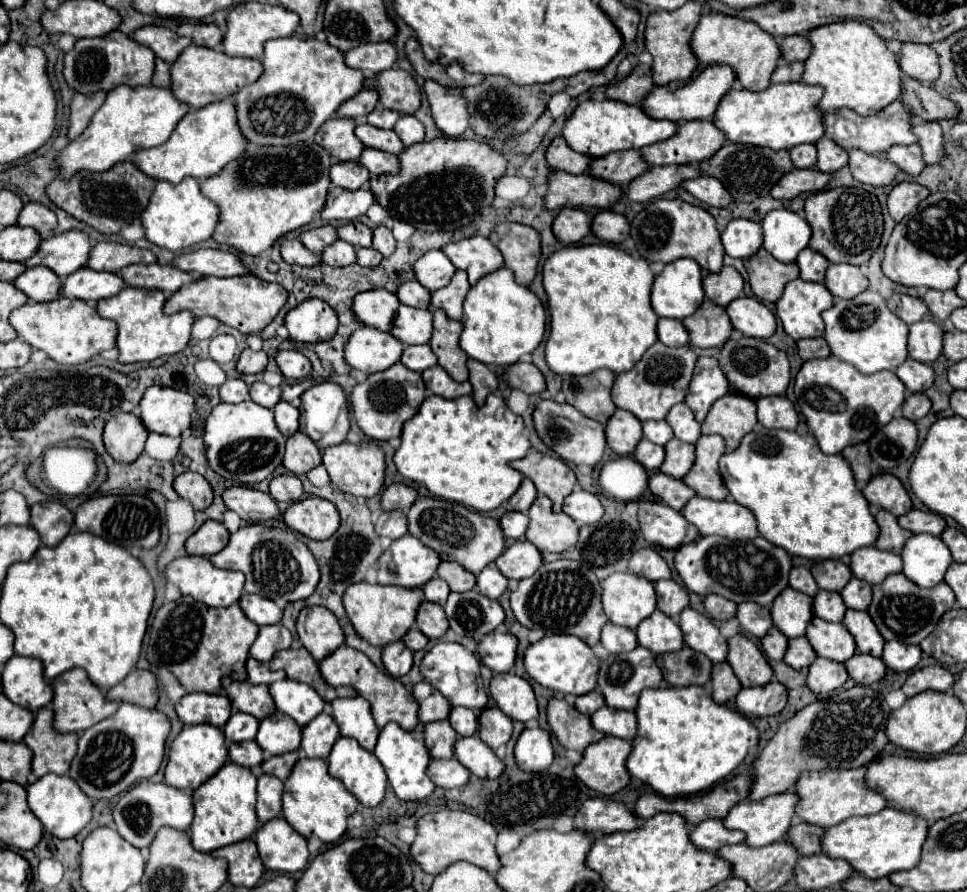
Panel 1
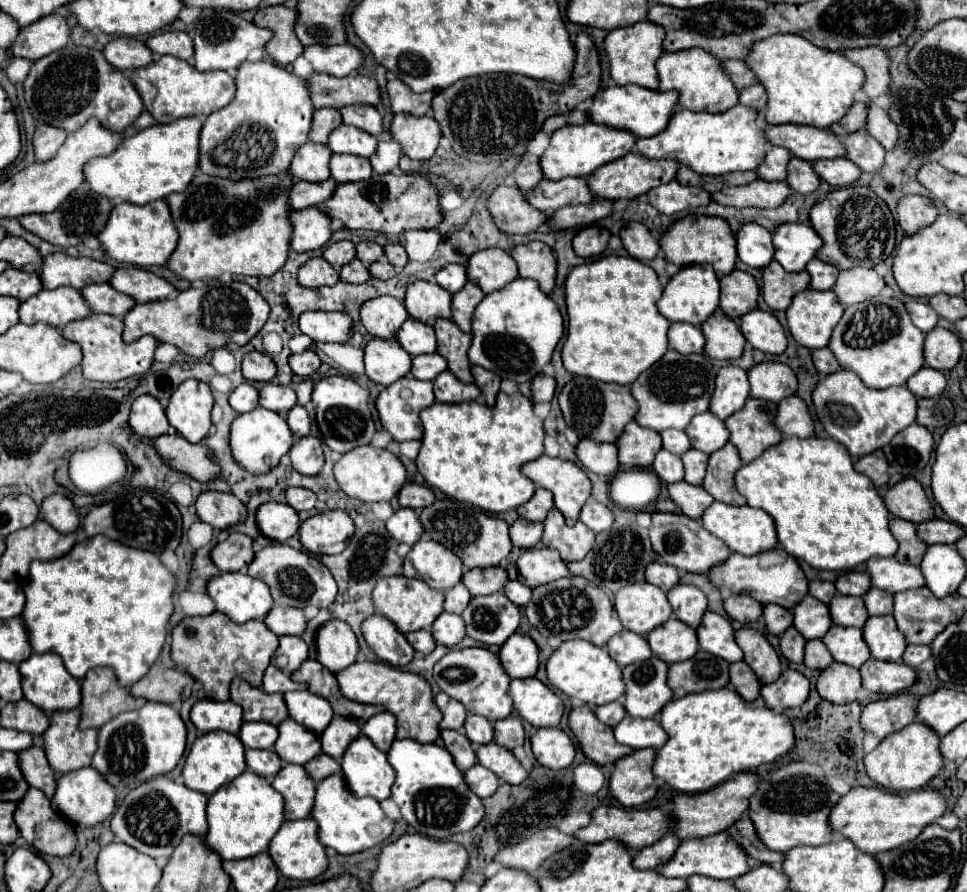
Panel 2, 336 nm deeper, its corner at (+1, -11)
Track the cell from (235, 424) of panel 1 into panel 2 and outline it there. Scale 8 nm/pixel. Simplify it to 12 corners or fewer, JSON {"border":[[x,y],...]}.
{"border":[[264,408],[236,416],[230,450],[268,474],[292,448],[286,420]]}

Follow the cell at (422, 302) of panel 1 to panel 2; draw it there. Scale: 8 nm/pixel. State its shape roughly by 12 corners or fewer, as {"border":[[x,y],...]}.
{"border":[[416,280],[404,306],[432,326],[450,318],[450,298],[436,282]]}

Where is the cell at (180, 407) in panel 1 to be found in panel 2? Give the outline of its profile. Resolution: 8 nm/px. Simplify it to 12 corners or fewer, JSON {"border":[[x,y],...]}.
{"border":[[182,382],[166,418],[180,436],[198,444],[210,430],[210,386]]}

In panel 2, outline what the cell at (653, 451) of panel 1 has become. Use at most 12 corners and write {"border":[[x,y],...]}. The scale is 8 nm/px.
{"border":[[660,450],[652,470],[668,484],[684,478],[680,456]]}

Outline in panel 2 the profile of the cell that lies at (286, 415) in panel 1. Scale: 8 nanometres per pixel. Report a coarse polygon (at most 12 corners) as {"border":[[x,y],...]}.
{"border":[[296,404],[286,422],[294,442],[310,434],[310,416]]}

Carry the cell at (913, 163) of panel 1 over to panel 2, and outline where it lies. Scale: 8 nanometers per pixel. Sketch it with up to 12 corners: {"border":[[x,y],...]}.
{"border":[[866,130],[848,134],[848,158],[864,172],[878,172],[886,152]]}

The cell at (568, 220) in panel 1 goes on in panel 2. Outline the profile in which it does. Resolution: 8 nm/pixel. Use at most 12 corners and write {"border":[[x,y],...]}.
{"border":[[586,226],[572,238],[582,258],[596,258],[608,246],[610,232]]}

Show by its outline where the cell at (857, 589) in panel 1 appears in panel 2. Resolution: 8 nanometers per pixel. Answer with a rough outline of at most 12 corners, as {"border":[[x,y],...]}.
{"border":[[870,588],[864,604],[870,616],[892,612],[892,594]]}

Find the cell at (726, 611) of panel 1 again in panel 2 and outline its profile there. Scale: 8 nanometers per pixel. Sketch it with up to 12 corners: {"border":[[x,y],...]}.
{"border":[[730,596],[724,610],[750,624],[760,618],[762,604],[750,596]]}

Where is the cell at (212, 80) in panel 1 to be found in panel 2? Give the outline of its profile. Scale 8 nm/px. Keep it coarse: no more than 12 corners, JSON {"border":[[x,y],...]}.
{"border":[[160,56],[130,74],[160,122],[234,100],[228,72]]}

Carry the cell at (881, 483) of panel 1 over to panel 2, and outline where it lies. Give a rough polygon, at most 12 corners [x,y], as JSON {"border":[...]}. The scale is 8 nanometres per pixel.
{"border":[[902,480],[884,494],[894,518],[930,520],[932,504],[916,480]]}

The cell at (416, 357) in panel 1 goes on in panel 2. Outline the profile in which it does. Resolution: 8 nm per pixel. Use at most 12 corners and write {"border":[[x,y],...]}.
{"border":[[432,354],[412,358],[410,374],[434,380],[448,368],[446,360]]}

